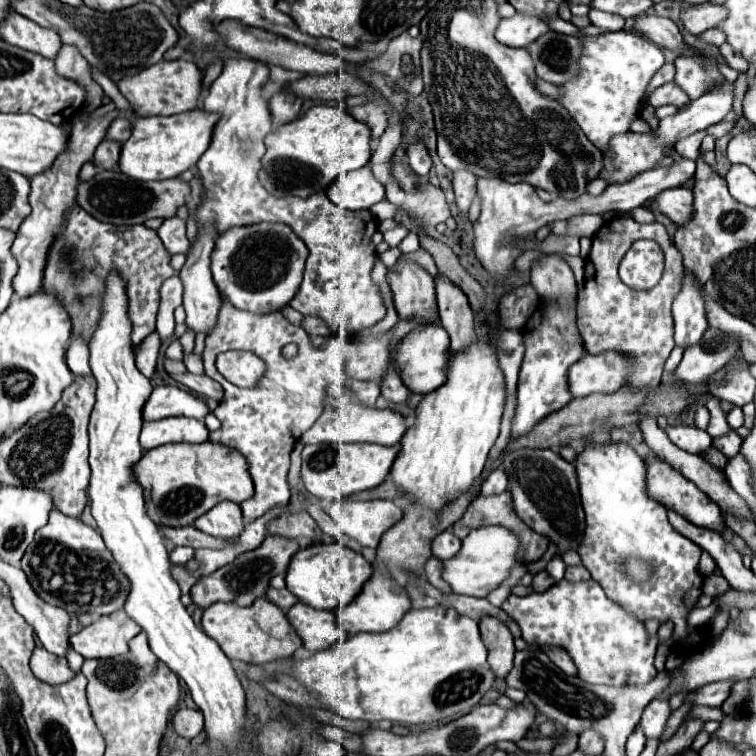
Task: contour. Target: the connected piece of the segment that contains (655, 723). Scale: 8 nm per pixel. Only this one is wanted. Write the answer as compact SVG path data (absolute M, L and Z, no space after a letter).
M651 700L641 717L641 728L646 738L659 738L665 728L665 722L671 714L669 702Z

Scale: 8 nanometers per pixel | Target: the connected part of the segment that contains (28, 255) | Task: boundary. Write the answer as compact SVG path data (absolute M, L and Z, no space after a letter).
M113 110L107 116L97 116L97 118L89 118L89 120L75 118L73 120L73 132L71 132L69 142L67 142L67 150L53 162L51 168L47 168L43 174L31 178L29 202L31 202L33 212L21 224L21 228L17 232L17 238L13 242L13 248L11 248L11 254L19 264L19 270L17 270L15 278L13 278L15 296L25 298L25 296L37 294L41 290L41 278L43 278L43 266L45 266L47 250L51 246L51 240L55 238L55 232L63 224L65 212L69 210L71 204L75 204L75 188L77 188L79 170L81 170L81 166L85 162L93 160L95 148L103 140L111 120L115 120L117 116L119 116L119 112Z

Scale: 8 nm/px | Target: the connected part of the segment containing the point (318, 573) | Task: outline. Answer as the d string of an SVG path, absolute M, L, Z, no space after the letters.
M339 542L331 544L311 544L295 554L291 558L291 564L287 568L287 590L299 598L299 602L319 608L319 610L341 610L349 606L363 584L371 578L373 566L355 550L349 546L343 546Z

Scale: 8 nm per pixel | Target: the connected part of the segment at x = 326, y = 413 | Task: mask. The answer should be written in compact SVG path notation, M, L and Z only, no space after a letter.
M331 386L327 390L327 402L325 410L319 416L319 420L301 436L305 444L319 444L319 442L337 442L337 444L349 444L349 442L373 442L383 446L395 446L401 442L401 436L405 434L407 424L405 418L399 412L393 410L377 410L377 408L363 408L351 390L345 386Z

